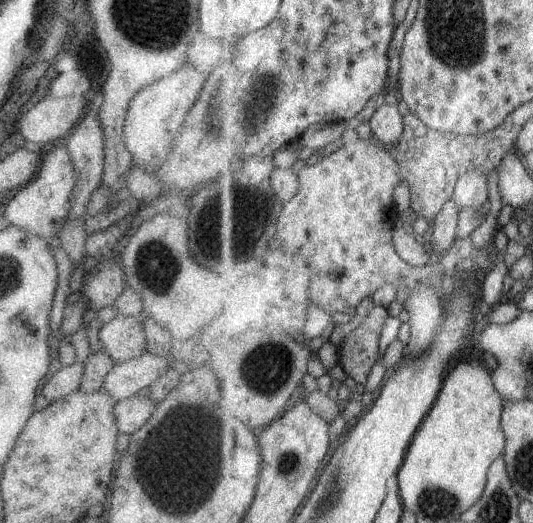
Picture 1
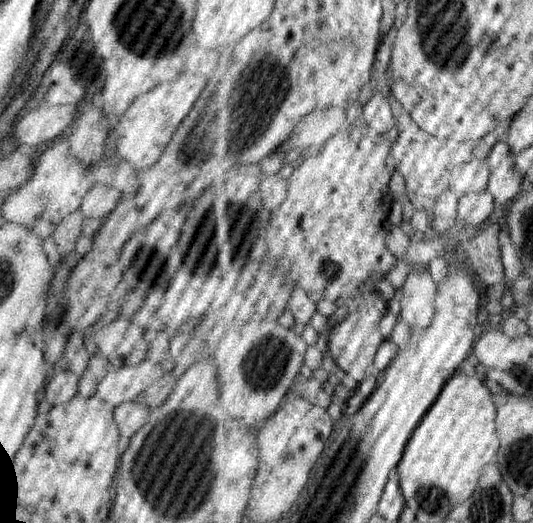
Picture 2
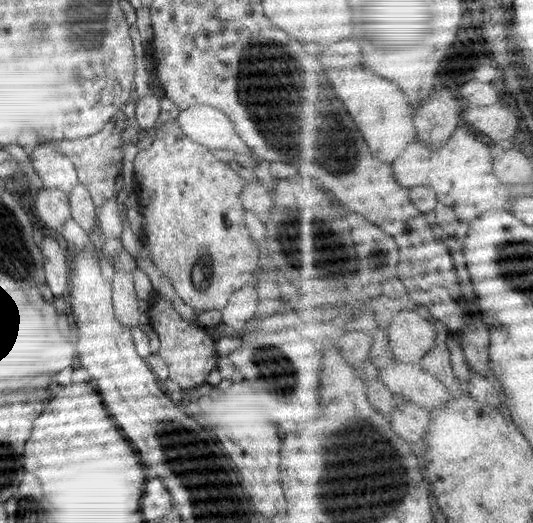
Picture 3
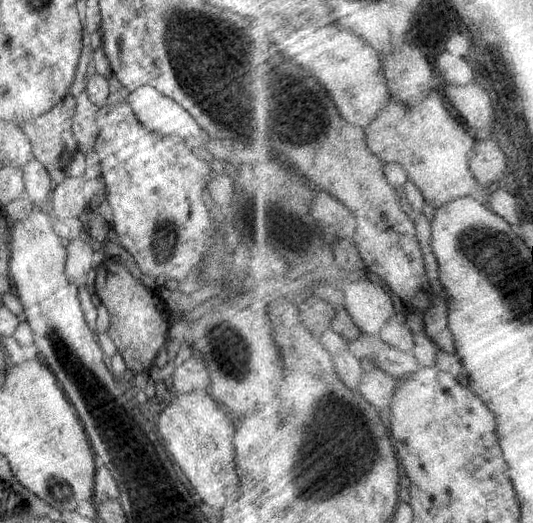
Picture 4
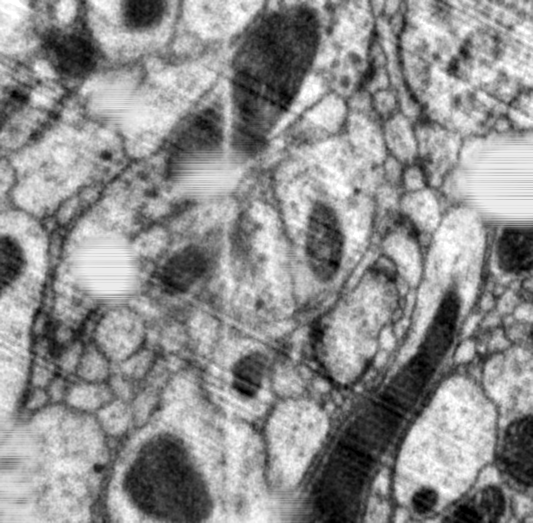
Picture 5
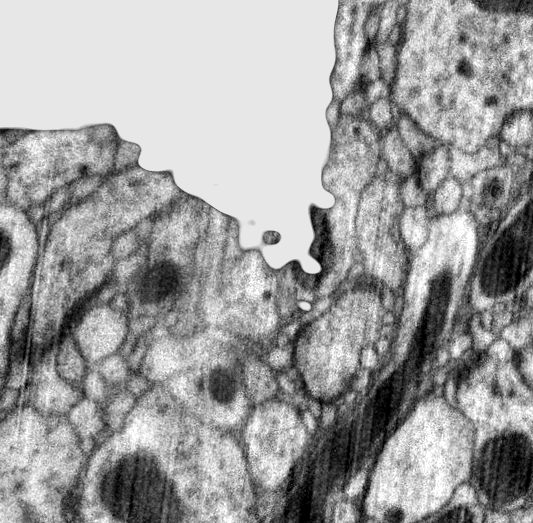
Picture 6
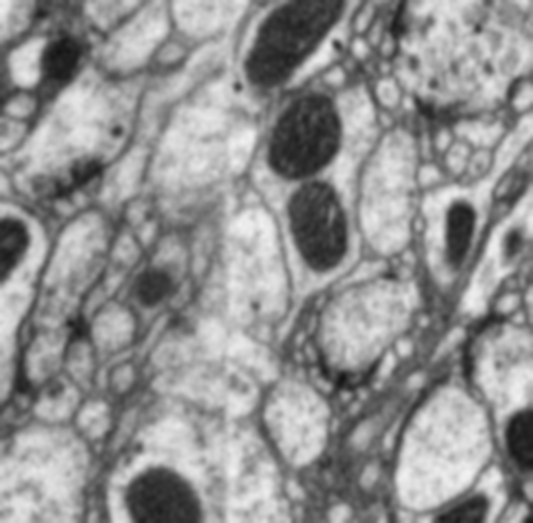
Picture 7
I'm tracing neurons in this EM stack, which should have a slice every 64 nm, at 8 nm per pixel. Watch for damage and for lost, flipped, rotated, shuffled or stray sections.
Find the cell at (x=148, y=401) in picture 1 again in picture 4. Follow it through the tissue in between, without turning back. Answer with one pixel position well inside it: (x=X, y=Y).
(x=377, y=387)

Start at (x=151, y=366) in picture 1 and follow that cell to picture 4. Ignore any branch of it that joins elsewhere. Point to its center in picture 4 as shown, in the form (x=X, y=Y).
(x=395, y=363)

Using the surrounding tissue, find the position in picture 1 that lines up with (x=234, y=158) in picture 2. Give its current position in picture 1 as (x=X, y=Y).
(x=240, y=153)

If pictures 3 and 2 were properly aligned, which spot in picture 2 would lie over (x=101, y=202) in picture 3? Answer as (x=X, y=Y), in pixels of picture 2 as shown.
(x=426, y=198)

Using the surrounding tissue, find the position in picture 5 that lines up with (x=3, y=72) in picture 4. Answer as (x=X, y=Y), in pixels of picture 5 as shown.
(x=480, y=91)

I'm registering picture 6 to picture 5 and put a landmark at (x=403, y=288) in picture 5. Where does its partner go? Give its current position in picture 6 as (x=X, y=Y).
(x=388, y=304)

